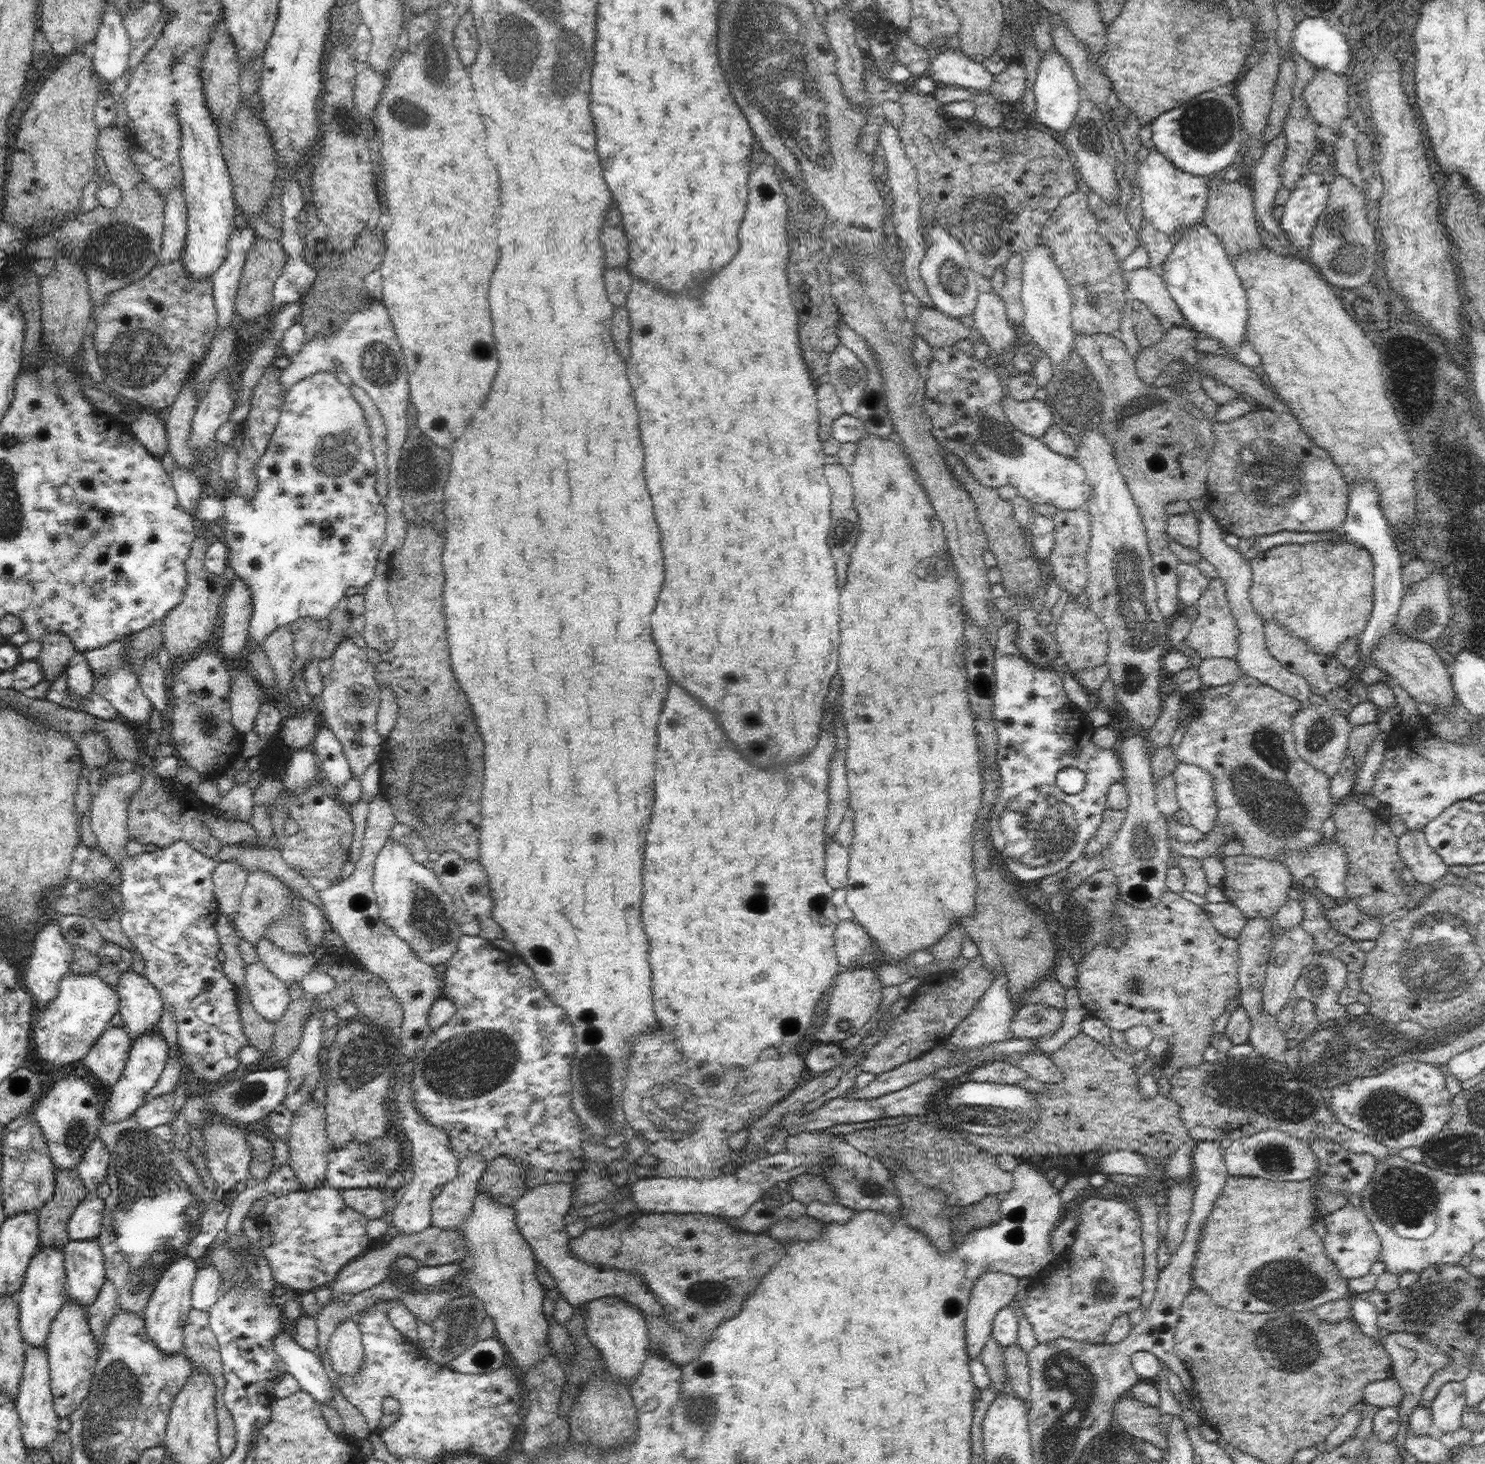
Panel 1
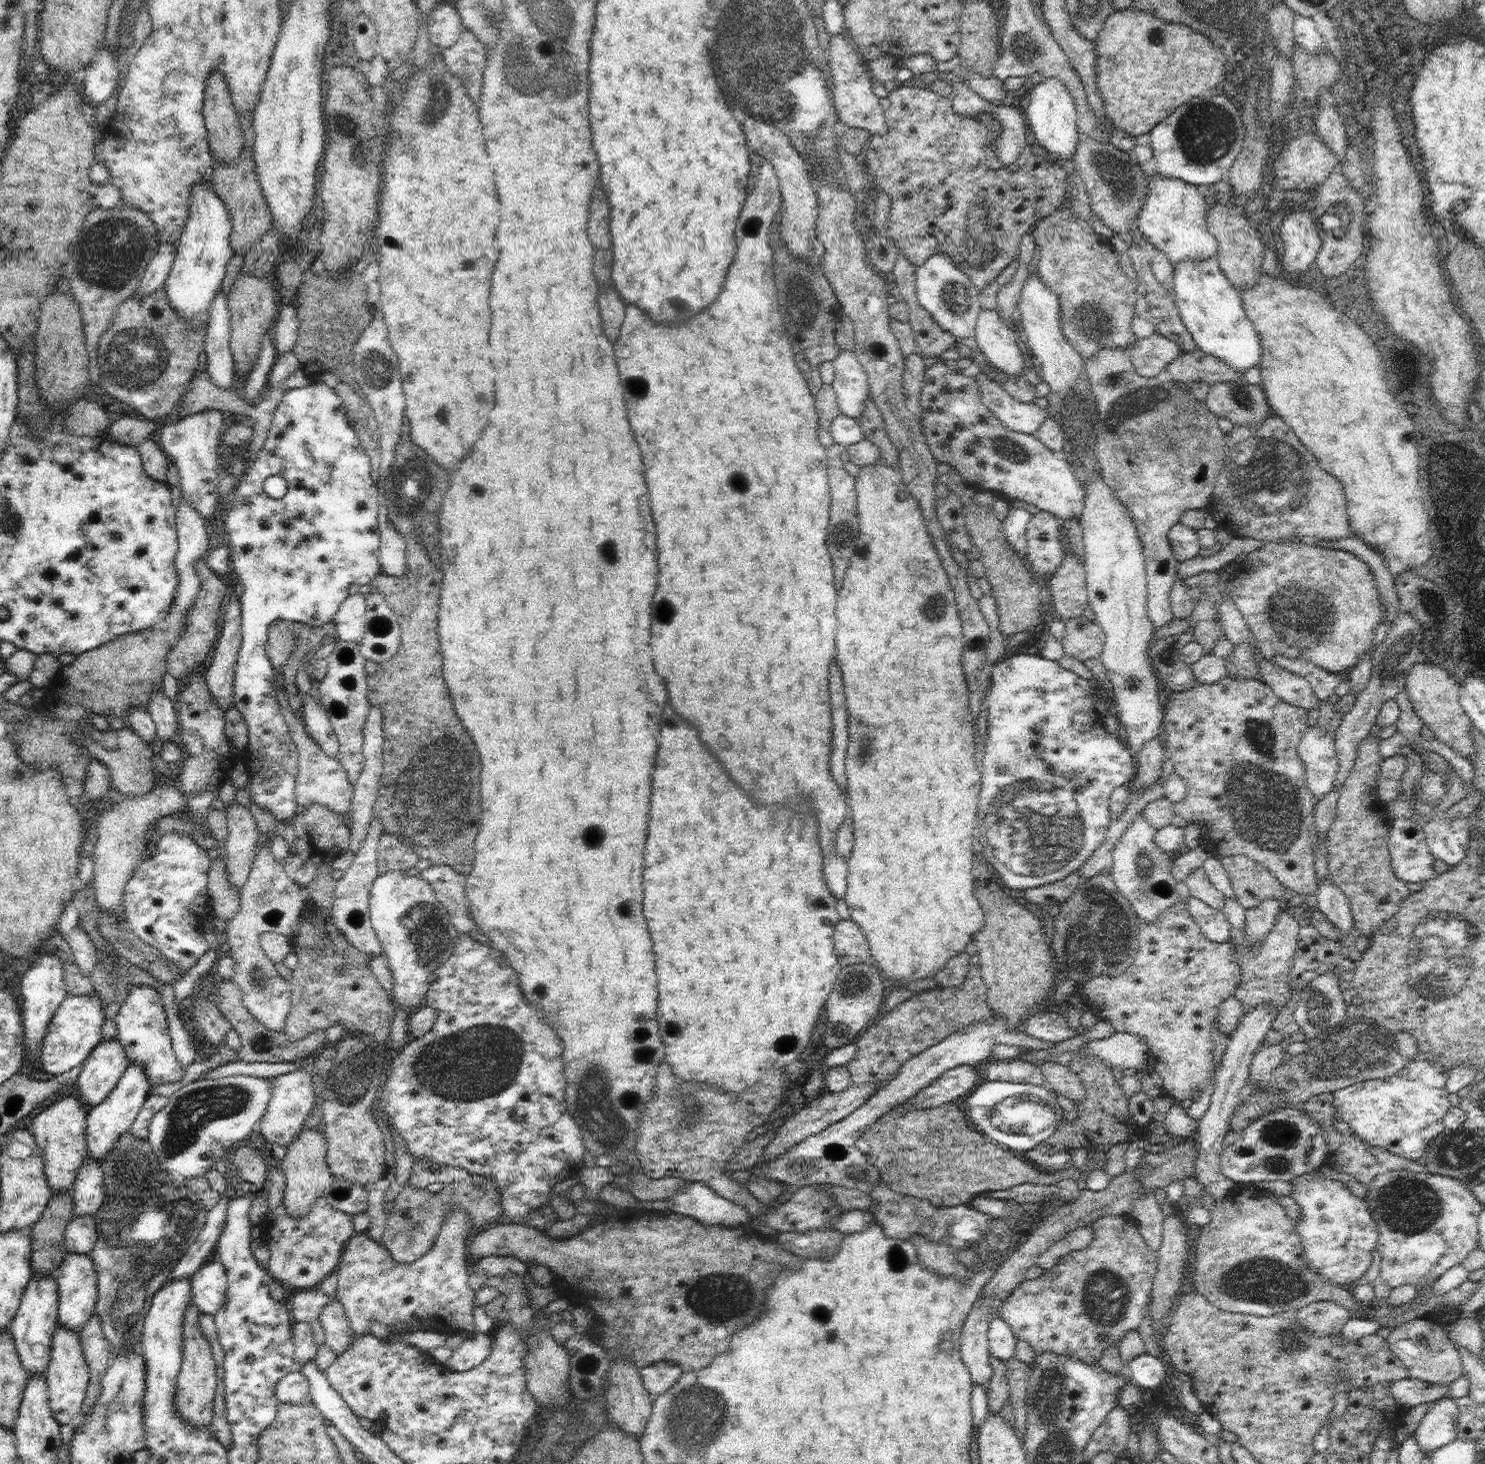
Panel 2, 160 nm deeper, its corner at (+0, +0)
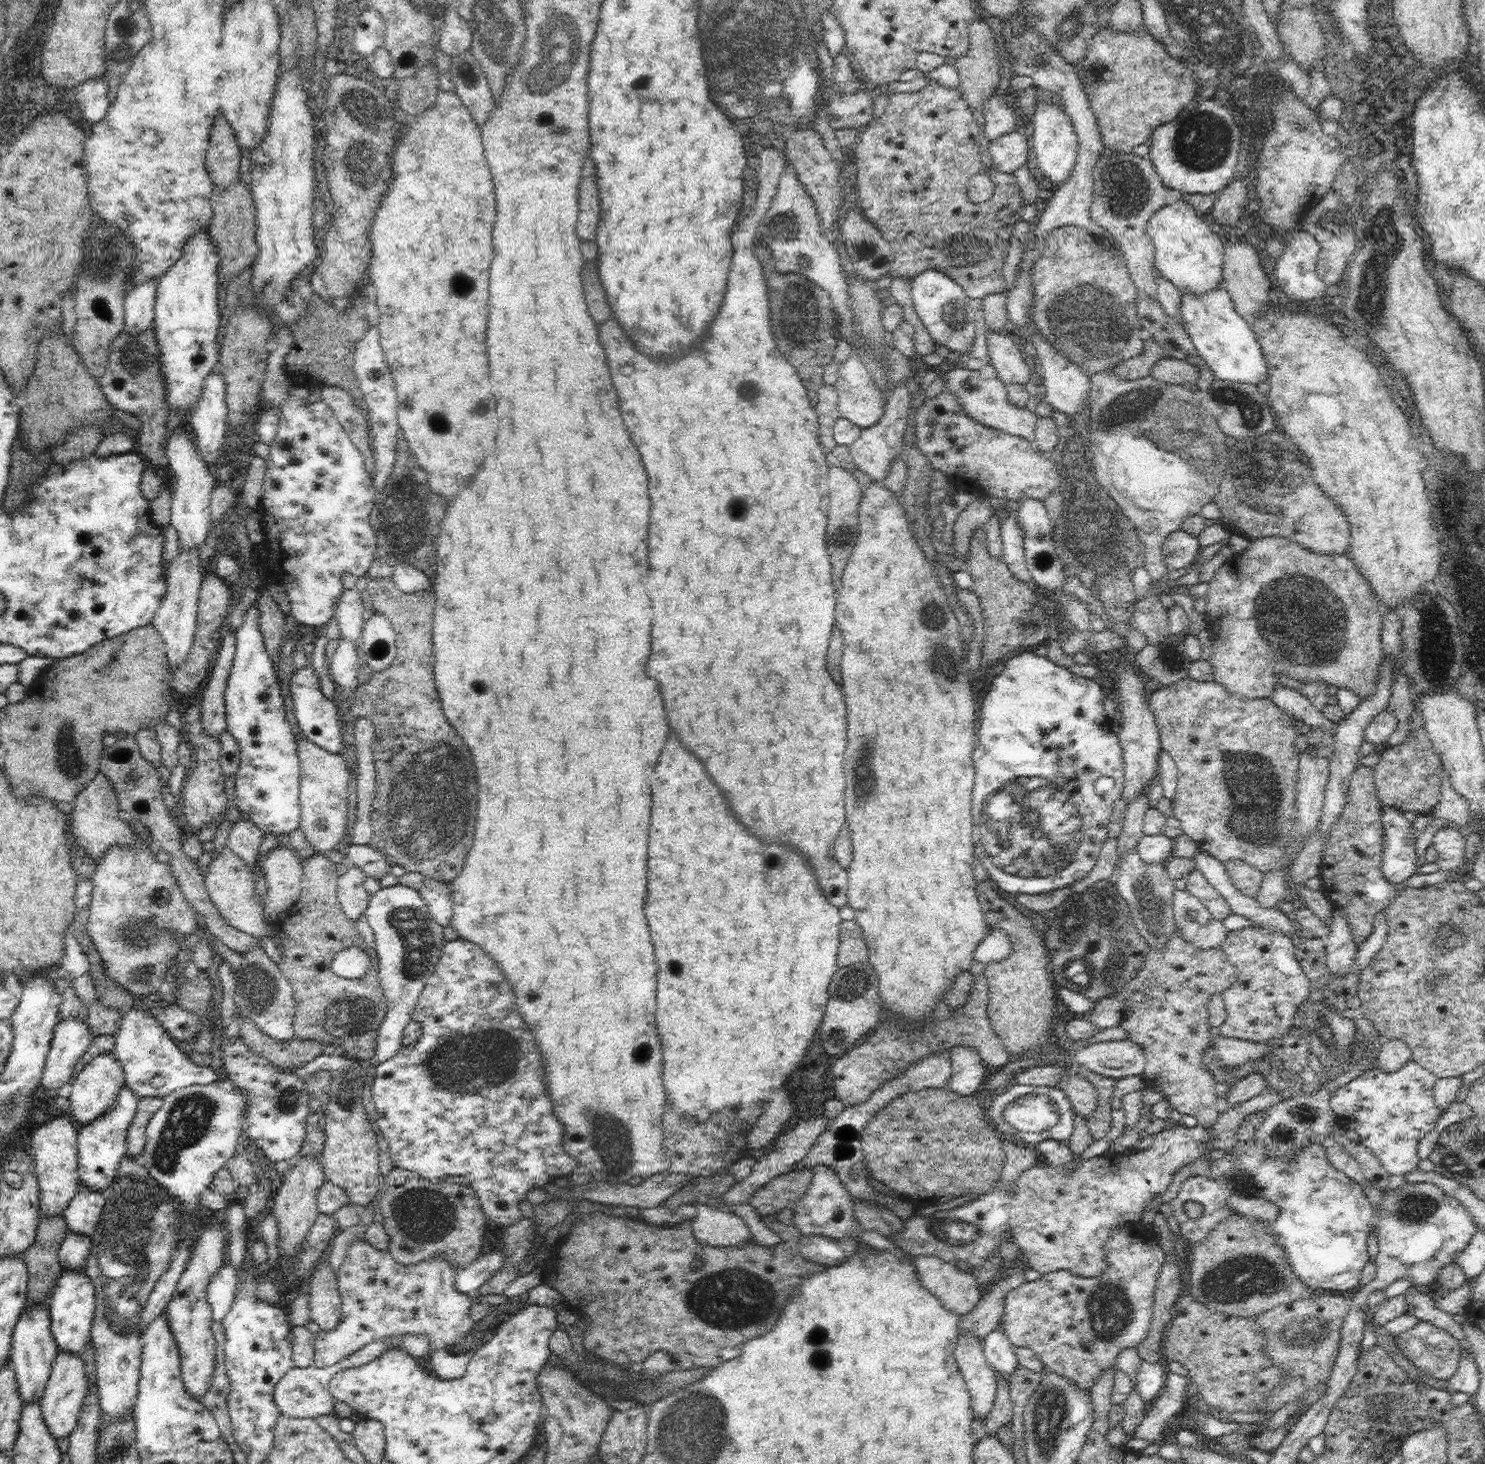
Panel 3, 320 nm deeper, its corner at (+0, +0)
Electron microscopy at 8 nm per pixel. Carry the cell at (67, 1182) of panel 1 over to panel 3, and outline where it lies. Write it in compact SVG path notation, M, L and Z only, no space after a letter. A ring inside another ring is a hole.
M63 1214L58 1216L41 1215L34 1244L21 1254L28 1271L27 1305L45 1304L51 1298L53 1288L57 1285L57 1280L63 1271L59 1259L59 1249L68 1231Z

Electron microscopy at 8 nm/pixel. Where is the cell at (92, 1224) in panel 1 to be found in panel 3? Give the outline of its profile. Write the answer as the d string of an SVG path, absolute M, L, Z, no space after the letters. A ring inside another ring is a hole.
M69 1230L59 1249L59 1259L63 1270L84 1270L90 1249L92 1249L90 1236Z

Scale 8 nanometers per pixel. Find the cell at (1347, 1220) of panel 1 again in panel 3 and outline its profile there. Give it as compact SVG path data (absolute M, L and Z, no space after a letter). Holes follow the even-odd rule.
M1237 1140L1229 1154L1237 1157L1235 1167L1229 1175L1214 1177L1214 1179L1200 1175L1184 1177L1181 1189L1170 1202L1174 1218L1176 1218L1180 1227L1180 1235L1184 1236L1186 1240L1190 1240L1193 1246L1202 1243L1221 1222L1238 1213L1227 1203L1227 1200L1233 1194L1261 1194L1271 1200L1279 1210L1277 1219L1269 1223L1269 1232L1275 1240L1278 1240L1278 1245L1284 1247L1285 1256L1287 1256L1290 1266L1301 1278L1301 1281L1312 1290L1318 1288L1334 1291L1356 1289L1359 1286L1363 1268L1369 1261L1367 1240L1370 1230L1376 1225L1376 1212L1372 1208L1370 1200L1366 1197L1362 1186L1342 1171L1334 1169L1332 1163L1326 1158L1324 1144L1317 1142L1307 1144L1289 1161L1285 1161L1280 1157L1275 1159L1267 1157L1267 1146L1260 1141ZM1190 1200L1198 1202L1202 1206L1200 1217L1190 1218L1186 1215L1184 1204Z

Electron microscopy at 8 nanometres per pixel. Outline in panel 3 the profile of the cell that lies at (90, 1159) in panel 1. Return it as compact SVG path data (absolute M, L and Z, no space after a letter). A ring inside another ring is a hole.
M79 1182L77 1193L63 1212L67 1228L91 1236L104 1212L104 1205L102 1191Z

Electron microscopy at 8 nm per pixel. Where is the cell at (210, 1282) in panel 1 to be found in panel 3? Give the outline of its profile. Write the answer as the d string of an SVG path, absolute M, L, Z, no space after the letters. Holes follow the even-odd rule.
M233 1265L221 1267L207 1286L207 1299L214 1321L221 1321L232 1308L239 1276Z

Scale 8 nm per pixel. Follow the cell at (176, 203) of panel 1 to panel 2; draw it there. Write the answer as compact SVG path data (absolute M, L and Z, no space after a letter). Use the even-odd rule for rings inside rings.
M167 240L160 243L156 254L147 266L144 278L140 279L140 284L135 290L137 298L152 294L155 290L165 286L166 279L174 264L176 251L176 242Z

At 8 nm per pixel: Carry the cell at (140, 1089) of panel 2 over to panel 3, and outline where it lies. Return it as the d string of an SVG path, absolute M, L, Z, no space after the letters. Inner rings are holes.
M123 1086L116 1099L116 1105L109 1112L79 1127L77 1132L79 1182L103 1192L115 1181L116 1170L127 1156L128 1127L134 1118L138 1102L134 1093L127 1086Z

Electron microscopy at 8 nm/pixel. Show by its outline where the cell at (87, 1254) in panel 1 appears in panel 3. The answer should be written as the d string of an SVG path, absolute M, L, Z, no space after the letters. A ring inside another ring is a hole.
M63 1270L48 1300L52 1336L59 1350L81 1356L91 1342L91 1326L95 1317L95 1288L84 1270Z

